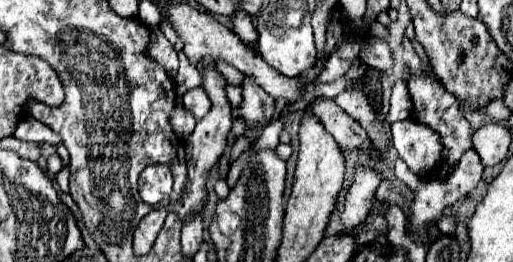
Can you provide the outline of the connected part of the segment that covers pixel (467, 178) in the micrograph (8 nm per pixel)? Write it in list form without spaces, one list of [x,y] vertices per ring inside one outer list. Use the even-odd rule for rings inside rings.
[[[474,148],[466,150],[466,154],[462,154],[458,166],[454,166],[454,170],[450,170],[450,176],[440,178],[440,180],[424,180],[420,176],[416,176],[414,172],[408,170],[406,162],[402,162],[402,158],[396,158],[396,178],[402,180],[408,188],[412,188],[414,200],[410,204],[410,216],[408,216],[408,226],[406,226],[406,236],[414,242],[414,244],[424,244],[428,240],[430,228],[436,226],[438,218],[442,216],[444,208],[448,208],[450,204],[462,200],[468,192],[472,192],[476,188],[476,184],[480,182],[484,172],[484,166],[476,154]]]

